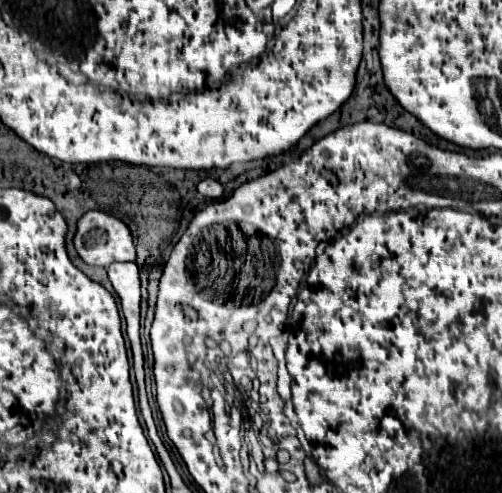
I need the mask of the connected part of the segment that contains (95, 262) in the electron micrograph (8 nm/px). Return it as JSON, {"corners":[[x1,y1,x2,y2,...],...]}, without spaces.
{"corners":[[92,210,78,220,78,228,74,234,74,248,78,256,90,266,108,268,112,262,134,262,136,260,136,248,134,248,128,226,122,220,110,214,98,212,98,210]]}

